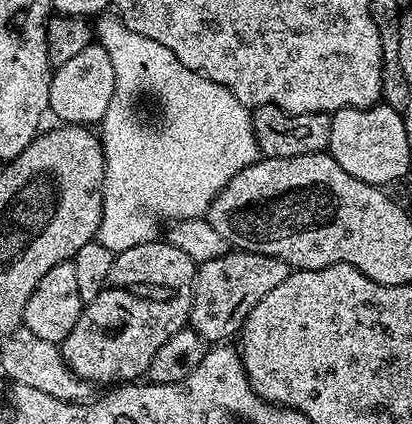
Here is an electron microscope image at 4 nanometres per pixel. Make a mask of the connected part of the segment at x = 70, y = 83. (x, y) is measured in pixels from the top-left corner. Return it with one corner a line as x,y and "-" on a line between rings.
98,43
87,45
67,63
55,66
48,104
51,116
56,116
55,120
65,125
95,126
106,115
115,86
114,66
110,64
110,55
106,55
106,47

